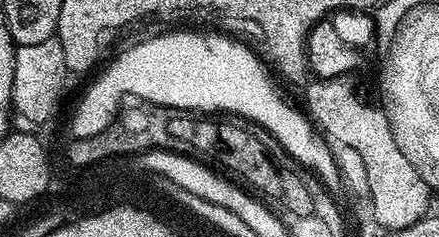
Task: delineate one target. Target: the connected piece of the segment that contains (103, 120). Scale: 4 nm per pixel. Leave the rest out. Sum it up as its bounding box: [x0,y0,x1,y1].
[70,30,345,192]

